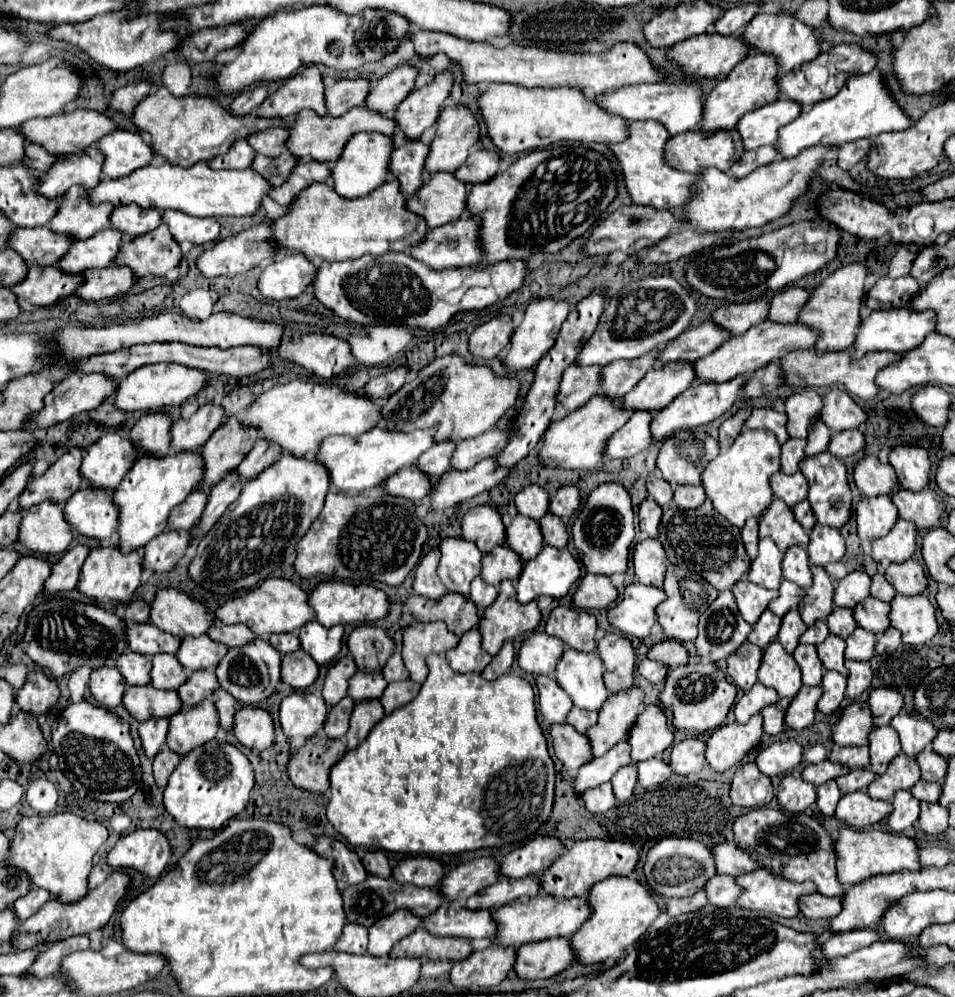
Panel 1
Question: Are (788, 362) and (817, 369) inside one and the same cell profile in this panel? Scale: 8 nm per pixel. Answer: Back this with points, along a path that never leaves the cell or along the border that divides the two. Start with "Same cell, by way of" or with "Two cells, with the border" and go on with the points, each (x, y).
Same cell, by way of (803, 369)

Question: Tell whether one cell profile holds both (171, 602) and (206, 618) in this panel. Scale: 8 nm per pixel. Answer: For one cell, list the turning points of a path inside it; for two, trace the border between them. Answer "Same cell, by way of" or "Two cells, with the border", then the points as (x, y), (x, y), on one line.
Same cell, by way of (189, 610)

